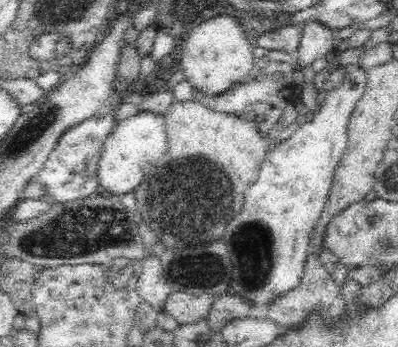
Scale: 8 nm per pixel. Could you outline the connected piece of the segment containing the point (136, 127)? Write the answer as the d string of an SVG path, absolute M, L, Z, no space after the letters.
M140 112L116 123L106 138L102 154L97 164L100 192L119 197L134 192L147 175L147 171L162 157L168 148L163 116L152 112Z

